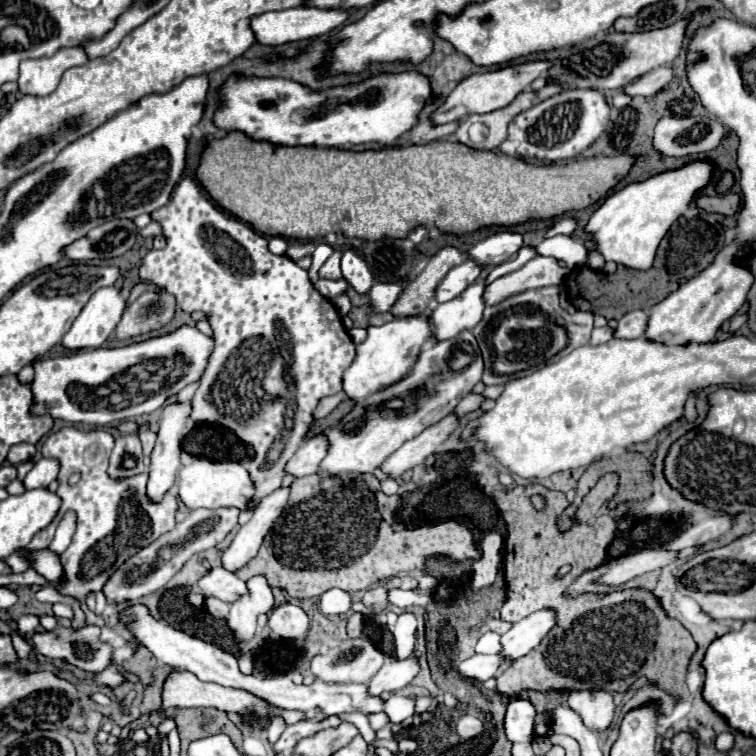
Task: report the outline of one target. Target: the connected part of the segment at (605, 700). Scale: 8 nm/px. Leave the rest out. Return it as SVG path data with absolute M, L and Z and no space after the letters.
M602 688L570 692L568 704L582 716L588 728L606 730L614 720L614 696Z

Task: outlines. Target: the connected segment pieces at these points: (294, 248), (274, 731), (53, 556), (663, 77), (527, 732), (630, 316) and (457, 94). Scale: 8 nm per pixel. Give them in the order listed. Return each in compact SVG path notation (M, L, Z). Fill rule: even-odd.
M295 241L291 243L286 251L286 255L297 262L304 256L311 256L316 249L316 245L311 242L303 243L300 241Z
M275 718L271 721L267 728L268 740L271 745L273 745L280 738L286 727L287 725L282 718Z
M20 548L18 552L26 552L26 560L30 566L48 580L48 584L60 584L64 580L64 568L60 568L60 554L42 548L42 550L26 550Z
M666 64L666 66L660 66L652 72L644 74L642 78L638 78L634 84L630 84L626 88L626 92L630 96L638 96L638 94L640 96L654 96L660 90L664 90L672 82L672 78L674 78L674 68L670 64Z
M512 698L506 710L506 736L516 742L532 742L536 708L526 698Z
M632 310L618 320L616 338L640 338L644 336L644 324L648 324L648 314L644 310Z
M532 60L532 62L524 62L524 64L516 64L516 66L504 66L500 70L488 70L482 74L472 74L466 80L462 80L446 98L444 106L440 106L434 114L432 120L436 124L444 124L444 122L452 122L452 120L462 120L468 114L484 114L484 112L492 112L498 108L508 106L524 88L528 88L538 76L546 76L548 68L552 68L552 60Z

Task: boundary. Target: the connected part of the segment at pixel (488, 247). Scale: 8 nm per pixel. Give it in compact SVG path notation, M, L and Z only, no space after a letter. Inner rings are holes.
M500 230L492 236L488 236L486 240L474 244L468 254L480 262L480 264L488 264L488 266L498 266L506 260L510 260L512 256L516 256L516 252L522 248L522 234L520 232L510 232L510 230Z

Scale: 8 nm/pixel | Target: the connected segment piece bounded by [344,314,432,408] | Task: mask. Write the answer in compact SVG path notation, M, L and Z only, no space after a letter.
M400 316L382 326L368 326L368 338L358 344L352 366L344 372L344 392L354 398L355 407L372 394L396 384L412 370L422 346L432 338L432 320L428 316Z

